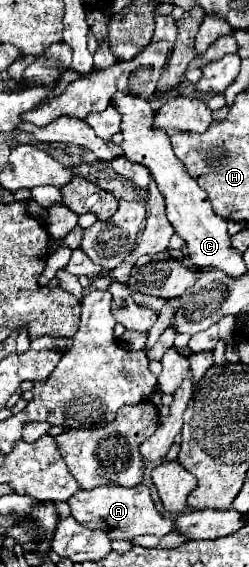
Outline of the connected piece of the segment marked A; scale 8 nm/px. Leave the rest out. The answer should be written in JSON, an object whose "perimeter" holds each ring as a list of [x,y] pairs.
{"perimeter":[[[138,484],[134,488],[122,488],[122,486],[100,486],[94,490],[78,490],[68,500],[72,508],[72,516],[88,526],[88,528],[102,528],[108,532],[112,540],[132,540],[140,534],[154,534],[154,536],[166,536],[174,530],[174,518],[162,516],[150,496],[148,486]]]}

